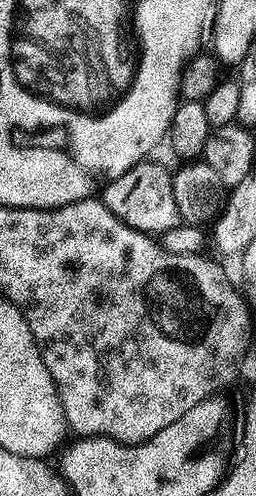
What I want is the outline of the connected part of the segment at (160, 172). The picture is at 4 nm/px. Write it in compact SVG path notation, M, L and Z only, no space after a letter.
M149 158L126 170L118 178L108 181L102 189L104 205L109 208L126 226L139 232L161 234L182 223L178 205L174 203L172 172Z

